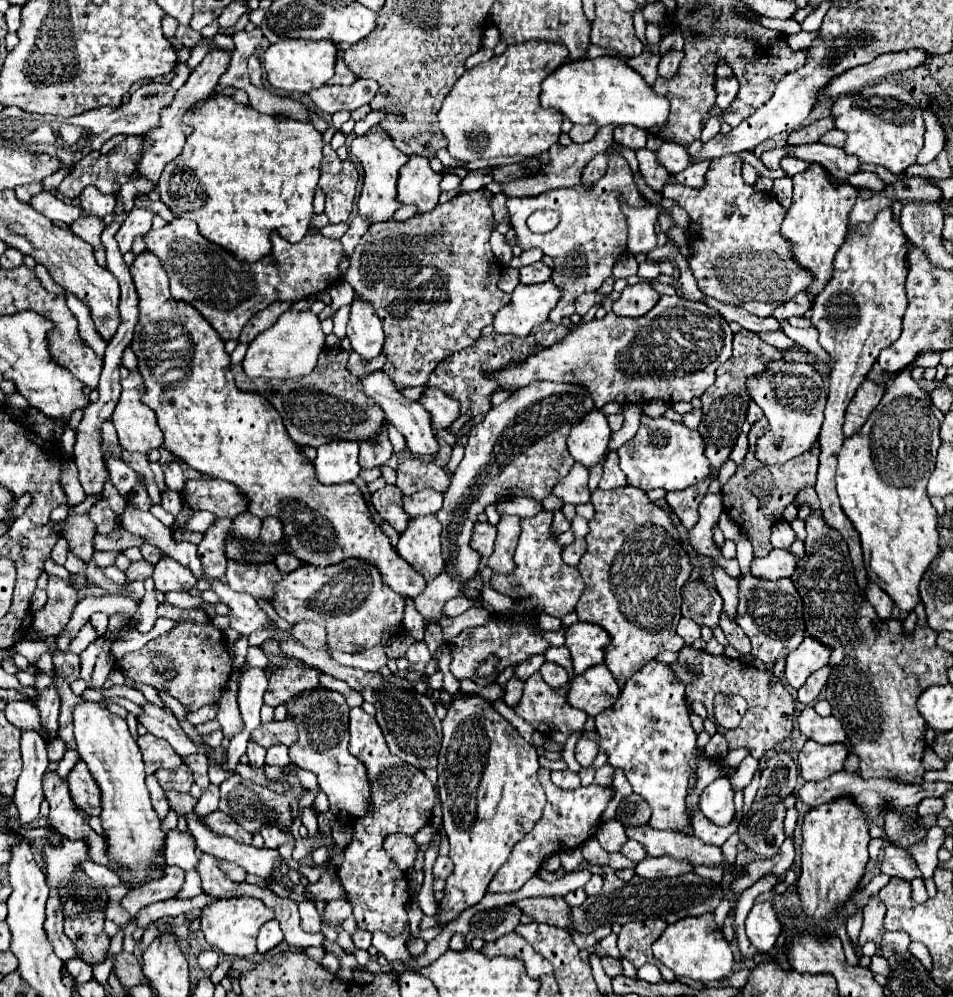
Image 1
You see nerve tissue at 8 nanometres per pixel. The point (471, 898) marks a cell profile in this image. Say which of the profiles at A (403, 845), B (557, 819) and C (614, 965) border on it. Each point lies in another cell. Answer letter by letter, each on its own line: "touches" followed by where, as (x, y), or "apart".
A: apart
B: touches (528, 831)
C: apart

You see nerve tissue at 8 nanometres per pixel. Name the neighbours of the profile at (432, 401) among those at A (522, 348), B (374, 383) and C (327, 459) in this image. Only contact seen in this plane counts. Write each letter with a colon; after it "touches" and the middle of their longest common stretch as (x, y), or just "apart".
A: touches (448, 396)
B: touches (429, 416)
C: apart

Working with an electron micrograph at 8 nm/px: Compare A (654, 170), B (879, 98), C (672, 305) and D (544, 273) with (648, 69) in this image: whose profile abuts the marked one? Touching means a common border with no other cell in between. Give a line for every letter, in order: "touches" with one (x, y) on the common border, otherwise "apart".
A: apart
B: apart
C: apart
D: apart

